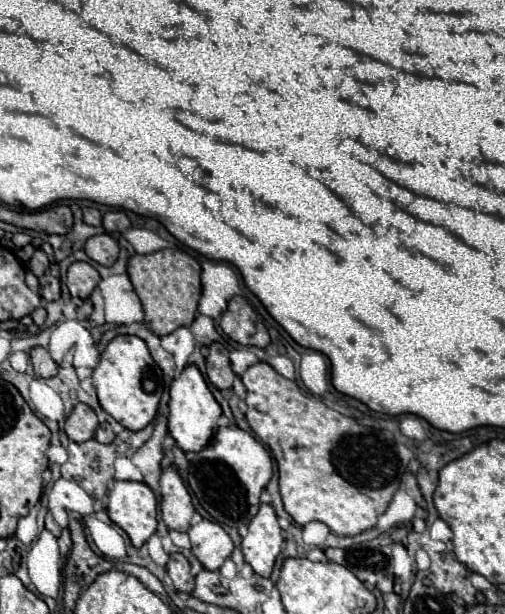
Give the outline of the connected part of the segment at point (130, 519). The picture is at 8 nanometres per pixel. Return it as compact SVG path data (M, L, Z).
M116 481L108 497L108 517L128 533L134 547L142 547L158 525L154 491L146 483Z

